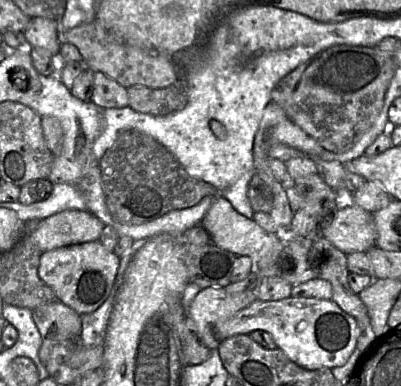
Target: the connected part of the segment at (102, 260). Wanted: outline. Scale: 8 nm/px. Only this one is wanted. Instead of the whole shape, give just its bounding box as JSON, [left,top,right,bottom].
[38,240,119,315]

